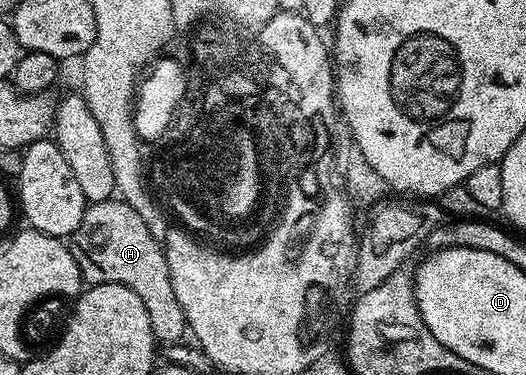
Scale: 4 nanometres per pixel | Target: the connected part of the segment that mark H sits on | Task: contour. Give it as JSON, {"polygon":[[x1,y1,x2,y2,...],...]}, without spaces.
{"polygon":[[113,196,85,205,82,224,78,224,78,228,70,236,70,249,85,283,97,286,113,282,129,286,134,292,138,292,138,300,146,304,146,316,150,316,150,328,157,343,171,344,185,337,183,334,188,330,188,321,182,312,182,304,178,304,178,295,174,292,174,284,170,280,166,256,158,248,160,238,156,234,152,235,152,230,153,227,144,222,142,216,138,216,138,212,129,202]]}

